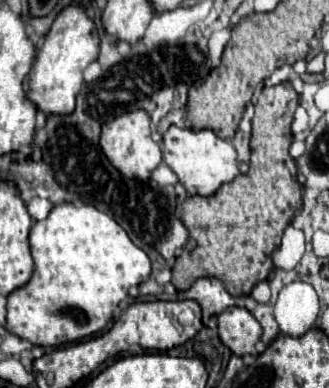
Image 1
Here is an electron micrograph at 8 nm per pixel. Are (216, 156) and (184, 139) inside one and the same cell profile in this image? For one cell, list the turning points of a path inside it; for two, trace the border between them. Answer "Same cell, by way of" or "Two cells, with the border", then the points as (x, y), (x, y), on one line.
Same cell, by way of (212, 160)

